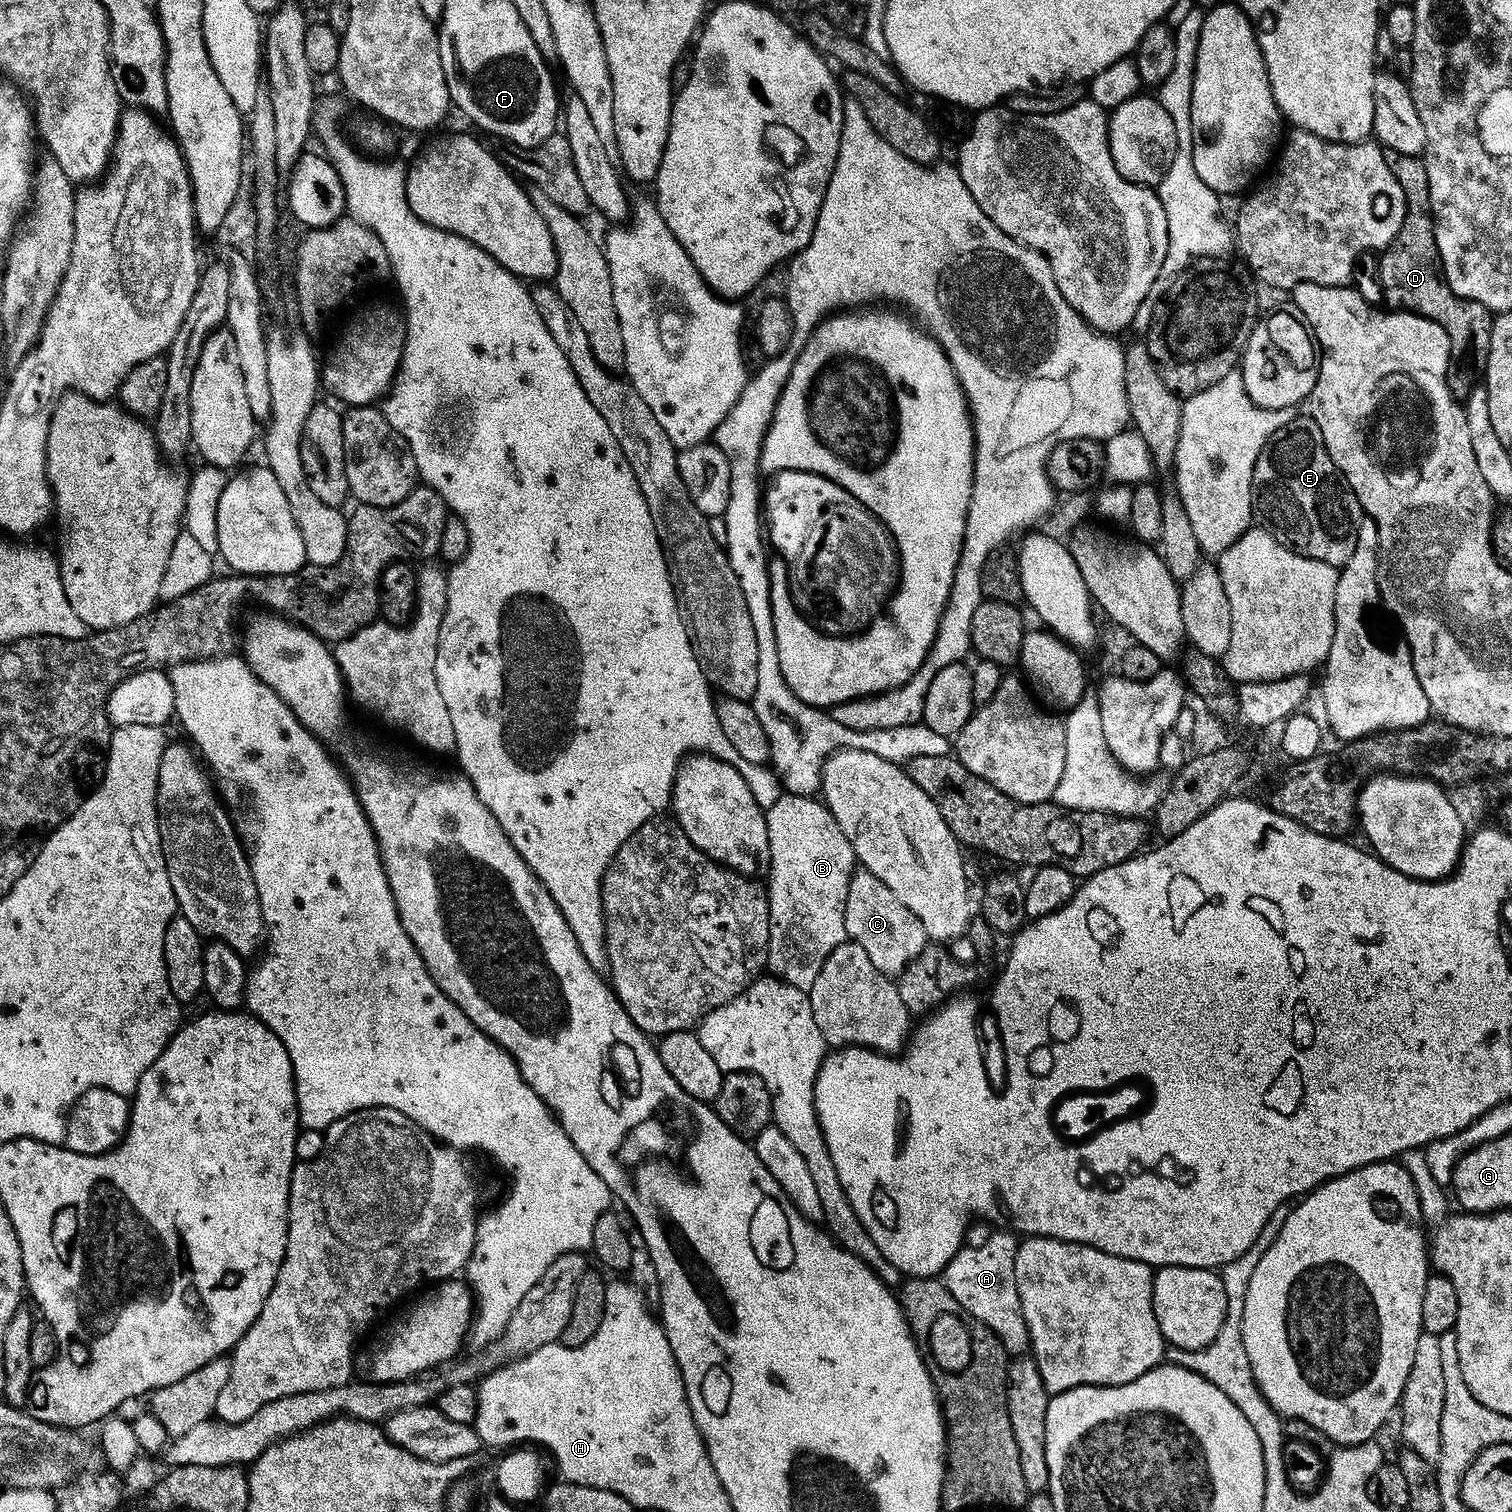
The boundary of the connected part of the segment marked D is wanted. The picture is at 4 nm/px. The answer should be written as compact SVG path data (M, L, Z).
M1385 151L1384 157L1394 178L1398 178L1398 186L1402 186L1402 194L1406 194L1408 206L1402 230L1398 230L1398 234L1381 255L1384 257L1380 260L1380 284L1384 287L1384 300L1388 303L1385 305L1392 310L1417 312L1419 316L1438 322L1438 326L1446 330L1451 360L1447 374L1448 388L1457 398L1467 397L1477 383L1478 373L1488 355L1493 313L1476 300L1464 300L1456 296L1444 278L1436 245L1436 230L1429 229L1424 212L1425 195L1429 187L1423 159L1389 151Z

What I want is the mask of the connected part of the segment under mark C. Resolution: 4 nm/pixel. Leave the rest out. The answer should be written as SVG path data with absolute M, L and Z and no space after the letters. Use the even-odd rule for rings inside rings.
M865 870L853 872L850 878L850 890L846 894L846 930L848 939L862 946L862 950L870 954L870 962L890 977L901 973L911 960L925 951L922 922L895 897L890 887Z

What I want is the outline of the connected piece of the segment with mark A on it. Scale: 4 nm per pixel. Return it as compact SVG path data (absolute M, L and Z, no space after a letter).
M996 1231L1000 1232L973 1248L961 1248L943 1268L942 1277L944 1276L944 1284L948 1287L947 1295L956 1300L971 1319L982 1321L1002 1342L1005 1352L1024 1354L1029 1351L1030 1341L1018 1298L1018 1286L1014 1282L1014 1258L1018 1240L1011 1231Z

